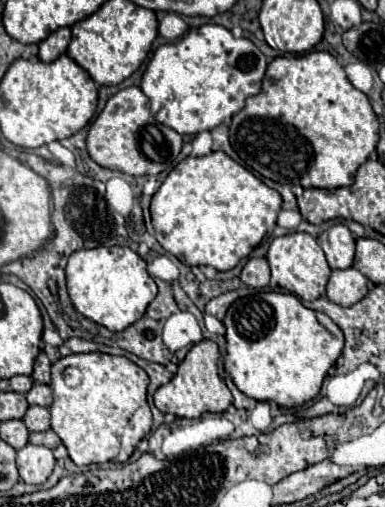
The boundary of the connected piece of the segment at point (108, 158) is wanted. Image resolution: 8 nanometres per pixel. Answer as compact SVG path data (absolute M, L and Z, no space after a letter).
M126 87L112 95L106 107L90 125L86 147L90 157L106 169L122 171L132 177L158 175L176 163L182 149L182 137L174 129L154 121L150 123L150 103L140 87Z

